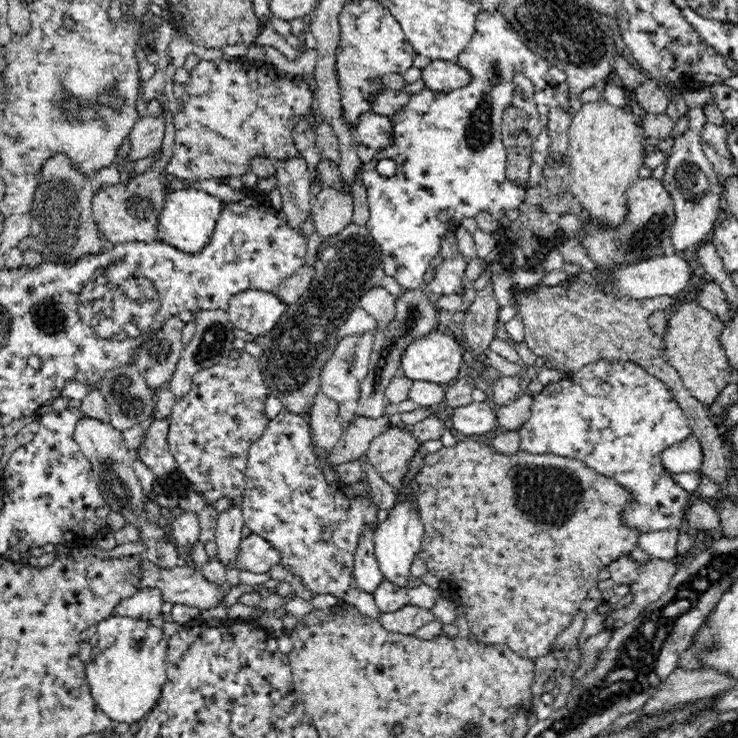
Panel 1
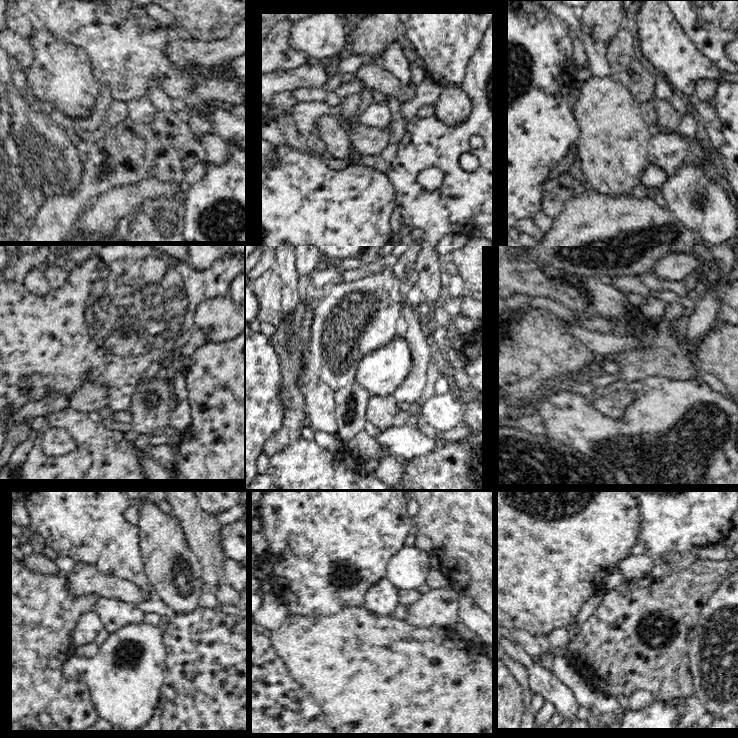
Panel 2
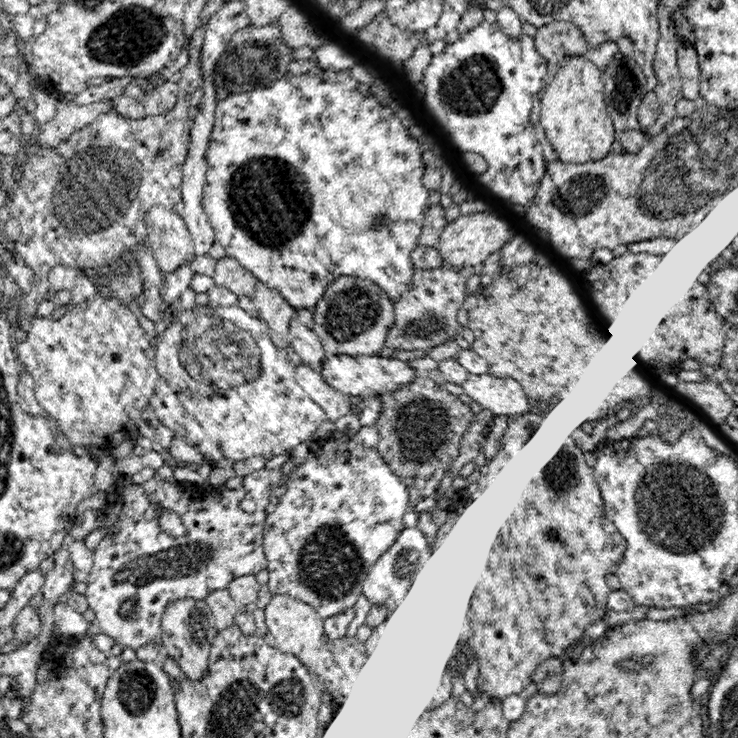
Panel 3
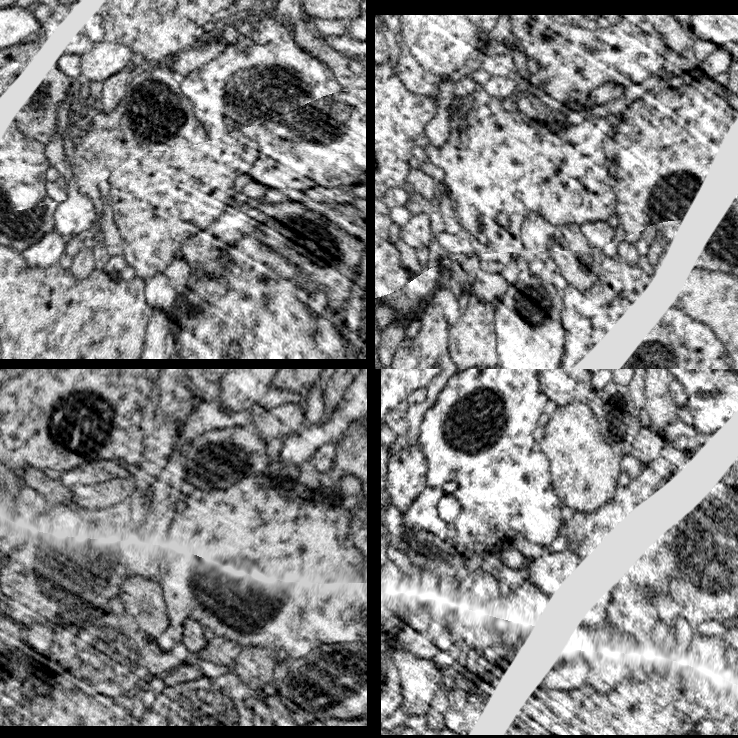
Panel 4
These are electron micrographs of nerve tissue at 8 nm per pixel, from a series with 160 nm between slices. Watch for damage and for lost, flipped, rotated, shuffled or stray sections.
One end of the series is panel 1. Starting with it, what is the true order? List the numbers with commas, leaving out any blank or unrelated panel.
1, 2, 4, 3

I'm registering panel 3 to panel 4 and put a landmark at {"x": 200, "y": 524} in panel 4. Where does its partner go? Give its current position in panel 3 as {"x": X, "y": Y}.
{"x": 233, "y": 125}

